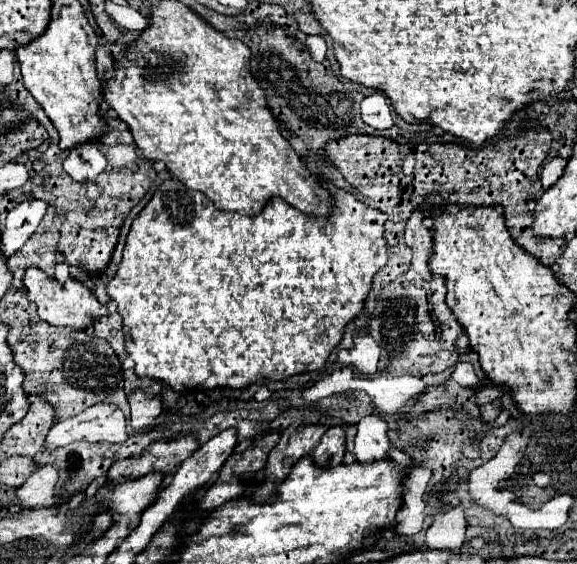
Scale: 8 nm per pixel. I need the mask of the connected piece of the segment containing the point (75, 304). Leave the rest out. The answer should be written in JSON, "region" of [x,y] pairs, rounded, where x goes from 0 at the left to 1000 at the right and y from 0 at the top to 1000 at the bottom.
{"region":[[[55,473],[42,488],[42,509],[49,516],[49,530],[66,541],[69,566],[94,580],[125,580],[125,583],[146,587],[153,576],[159,576],[173,562],[187,559],[187,548],[180,541],[173,541],[163,530],[163,523],[132,495],[114,495],[111,502],[104,502],[97,495],[80,491],[80,484],[73,484],[69,477]]]}

